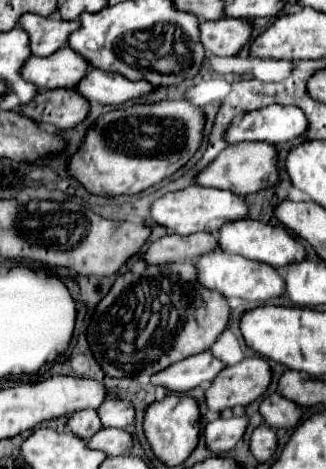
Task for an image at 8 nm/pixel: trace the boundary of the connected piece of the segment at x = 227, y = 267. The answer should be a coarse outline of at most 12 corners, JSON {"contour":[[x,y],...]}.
{"contour":[[214,250],[196,262],[198,282],[252,302],[286,294],[264,262]]}

